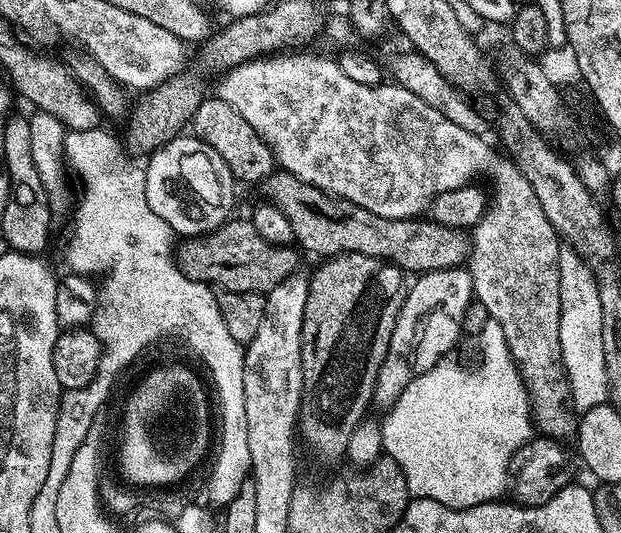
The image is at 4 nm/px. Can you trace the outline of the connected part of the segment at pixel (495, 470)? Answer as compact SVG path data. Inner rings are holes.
M489 321L484 328L486 335L478 336L478 355L488 355L486 363L478 363L476 371L467 371L455 363L455 358L440 359L434 369L406 385L402 397L398 397L379 424L383 454L398 461L412 499L438 501L454 509L499 500L503 496L500 494L503 491L505 494L510 487L510 464L514 453L533 438L534 420L530 414L528 391L506 345L506 337L502 337L502 327Z

